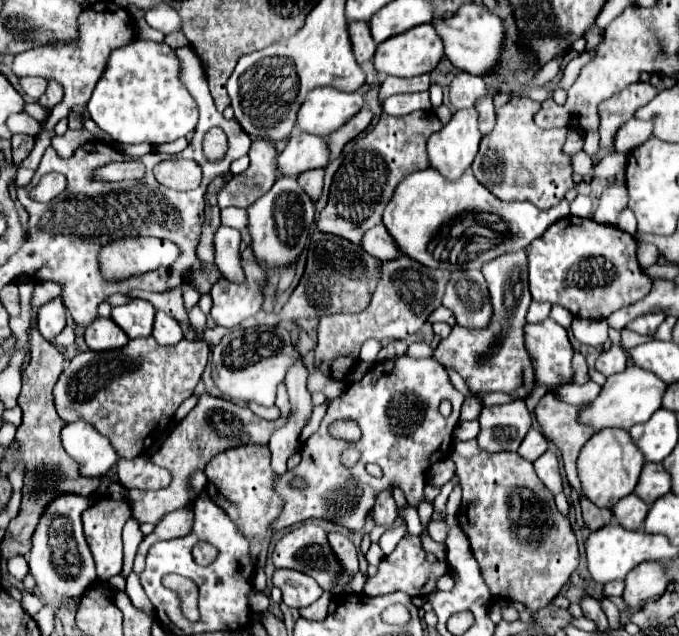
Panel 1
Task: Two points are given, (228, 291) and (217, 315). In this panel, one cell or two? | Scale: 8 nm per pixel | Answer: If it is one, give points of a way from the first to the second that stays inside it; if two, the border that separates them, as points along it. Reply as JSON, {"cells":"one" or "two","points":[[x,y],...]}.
{"cells":"one","points":[[229,305]]}

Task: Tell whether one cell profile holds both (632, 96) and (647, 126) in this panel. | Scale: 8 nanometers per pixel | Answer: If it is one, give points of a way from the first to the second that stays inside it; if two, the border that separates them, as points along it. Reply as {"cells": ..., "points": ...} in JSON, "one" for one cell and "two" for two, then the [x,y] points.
{"cells":"two","points":[[614,151],[614,142],[615,137],[617,136],[617,131],[625,123],[627,123],[631,119],[636,118]]}

